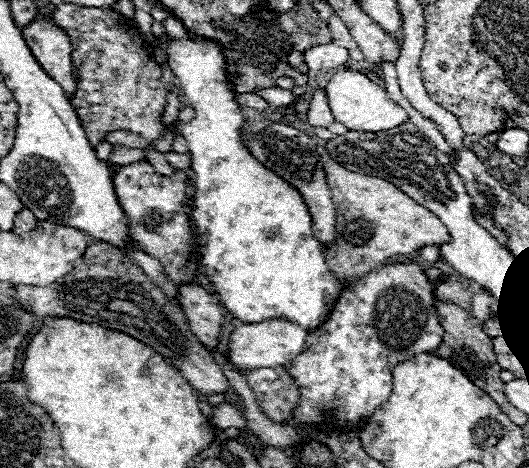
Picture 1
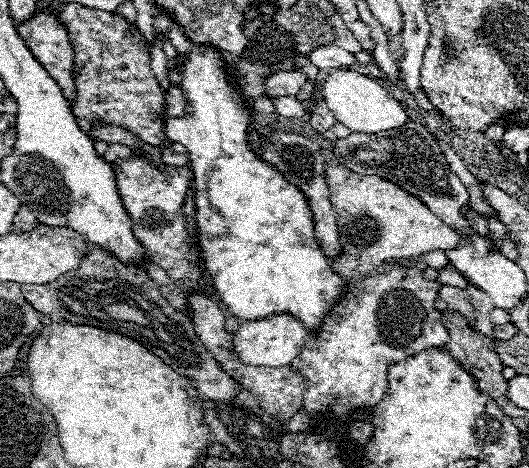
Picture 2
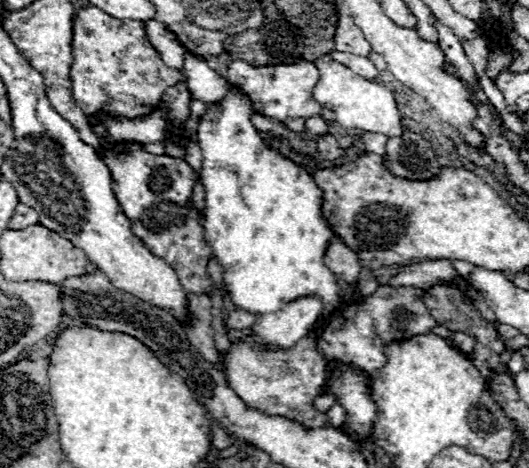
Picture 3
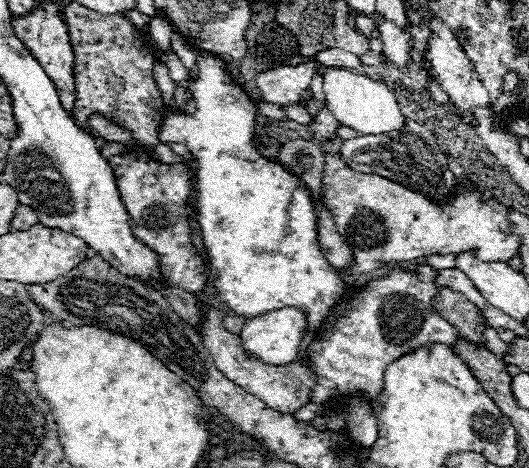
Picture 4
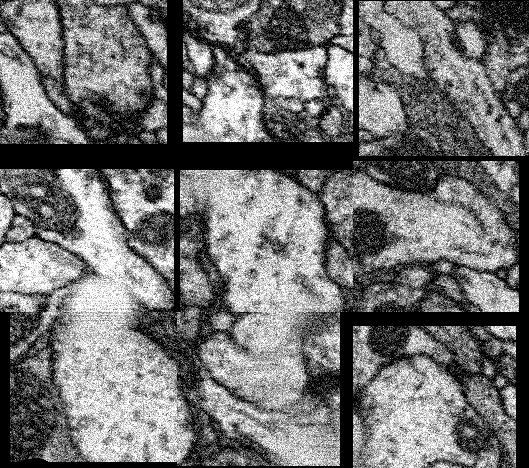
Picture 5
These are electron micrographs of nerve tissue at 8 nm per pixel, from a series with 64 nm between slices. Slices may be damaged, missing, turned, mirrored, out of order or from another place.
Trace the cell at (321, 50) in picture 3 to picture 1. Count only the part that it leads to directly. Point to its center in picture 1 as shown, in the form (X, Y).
(307, 23)

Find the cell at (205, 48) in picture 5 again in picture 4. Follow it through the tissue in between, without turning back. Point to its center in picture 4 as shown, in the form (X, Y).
(190, 59)

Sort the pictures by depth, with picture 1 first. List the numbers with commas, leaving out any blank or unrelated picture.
1, 2, 4, 5, 3

